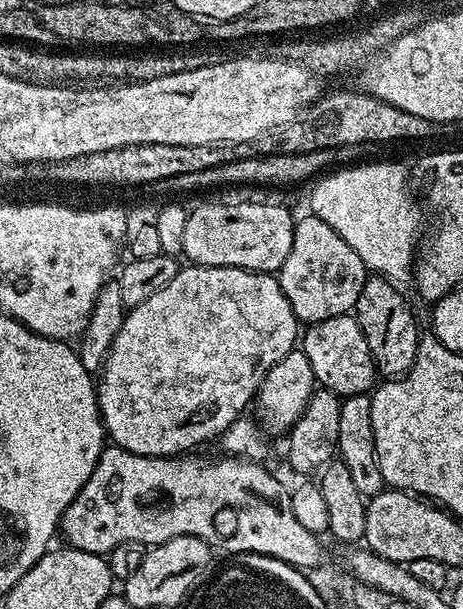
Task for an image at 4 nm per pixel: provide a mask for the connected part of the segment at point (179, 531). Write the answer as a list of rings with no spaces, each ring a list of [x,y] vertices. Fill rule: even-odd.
[[[109,445],[102,451],[87,485],[79,489],[75,501],[67,505],[59,524],[60,534],[70,548],[92,555],[108,556],[115,545],[123,541],[139,541],[146,548],[157,547],[175,537],[199,537],[210,548],[221,551],[250,551],[253,557],[279,560],[295,568],[317,567],[326,562],[322,540],[312,535],[291,513],[290,488],[284,487],[260,462],[244,457],[196,459],[196,454],[184,457],[154,457],[136,455],[119,446]]]

